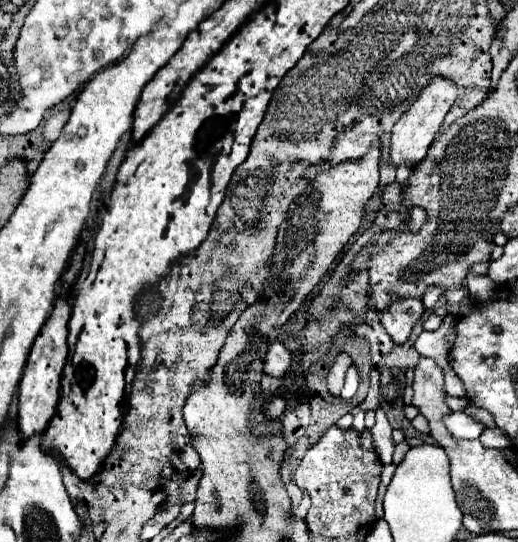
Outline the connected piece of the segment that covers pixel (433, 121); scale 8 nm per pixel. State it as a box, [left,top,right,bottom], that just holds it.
[390,77,456,167]

